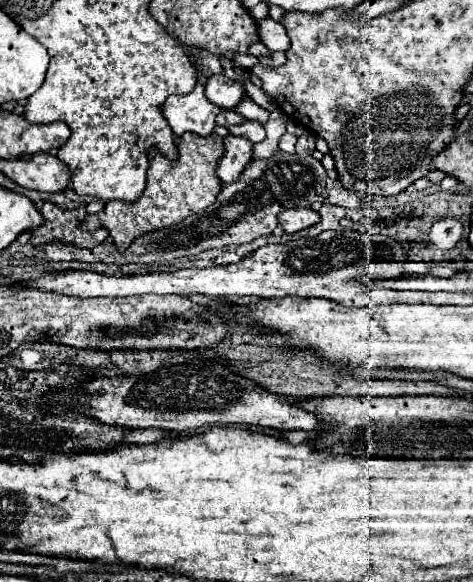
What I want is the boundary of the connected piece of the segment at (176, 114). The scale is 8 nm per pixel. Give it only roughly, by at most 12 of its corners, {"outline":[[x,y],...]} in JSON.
{"outline":[[204,83],[170,95],[162,113],[176,137],[208,137],[220,109]]}

